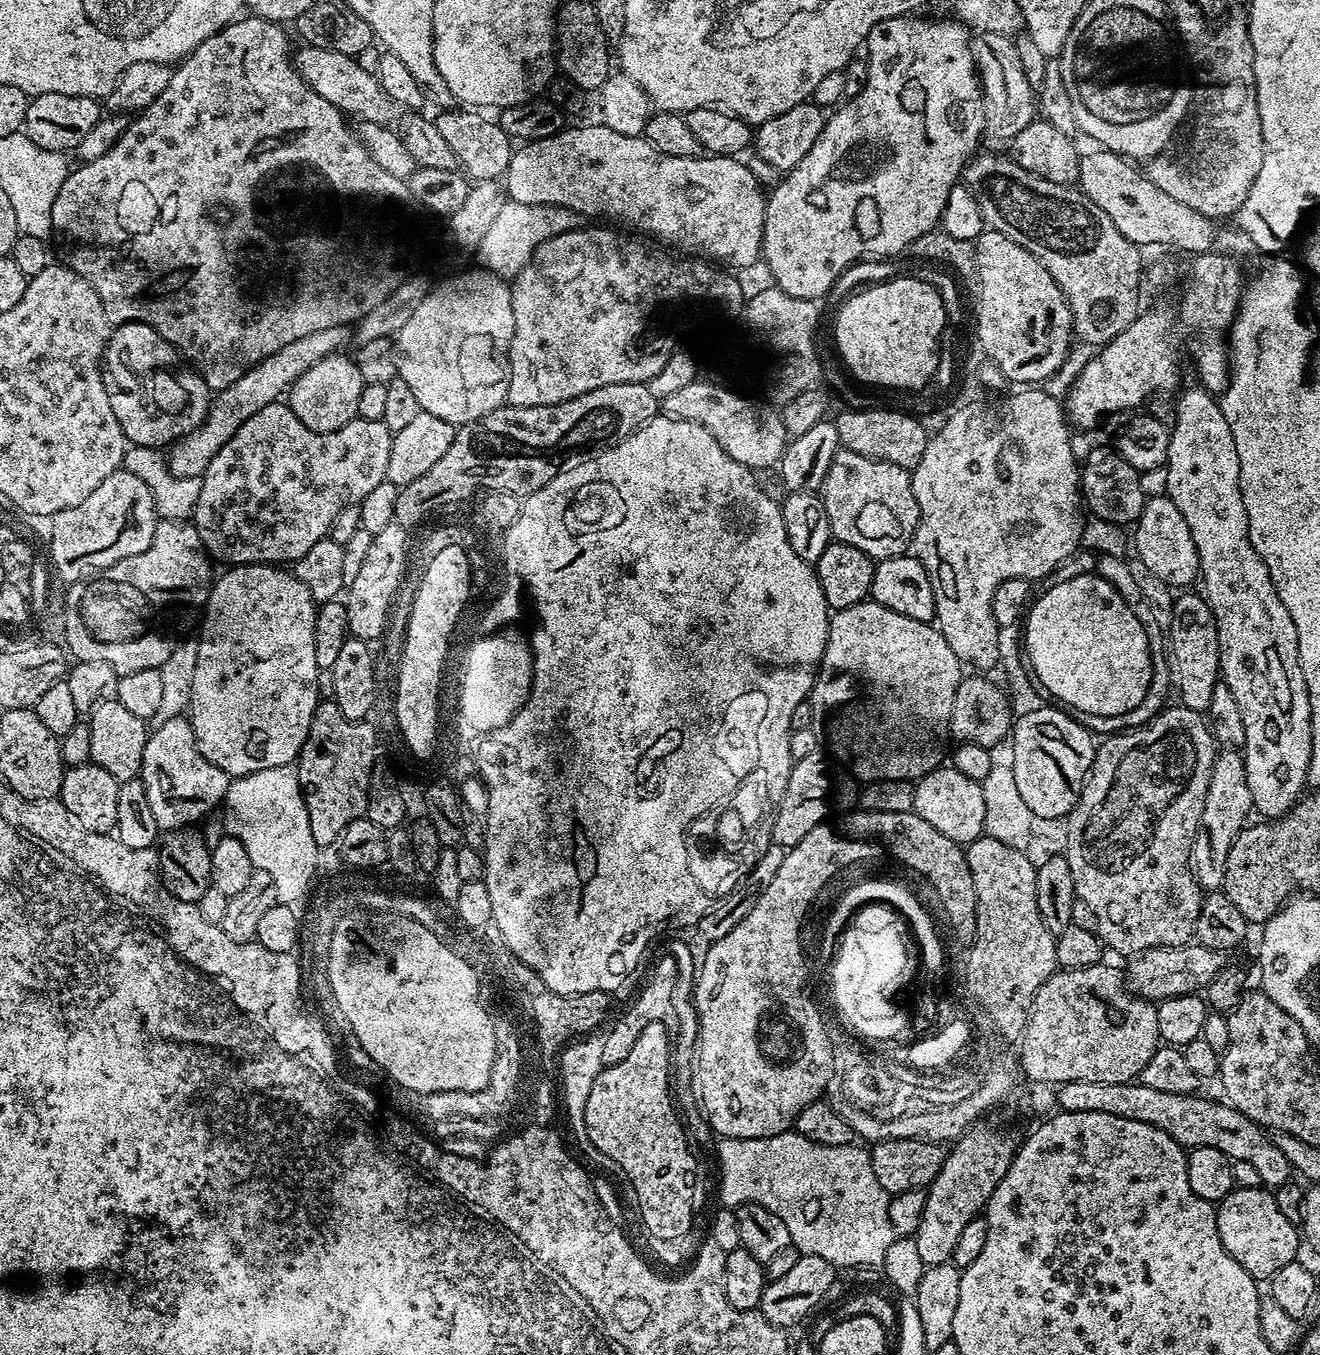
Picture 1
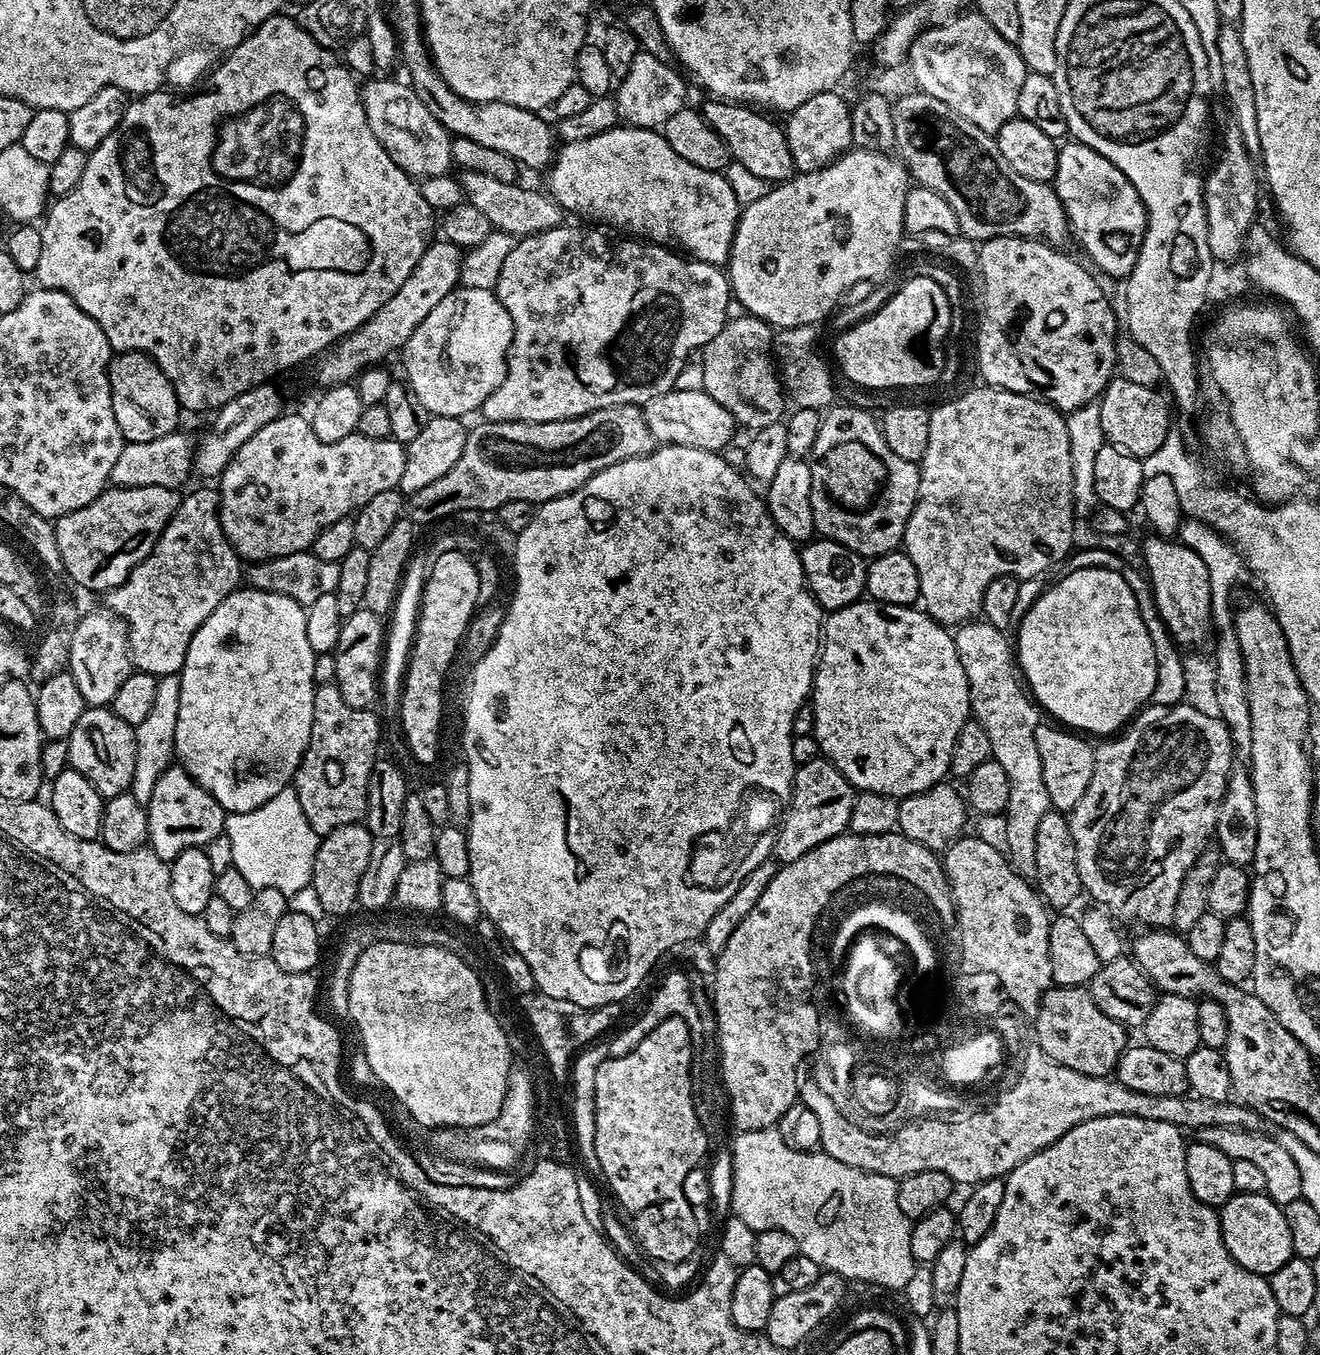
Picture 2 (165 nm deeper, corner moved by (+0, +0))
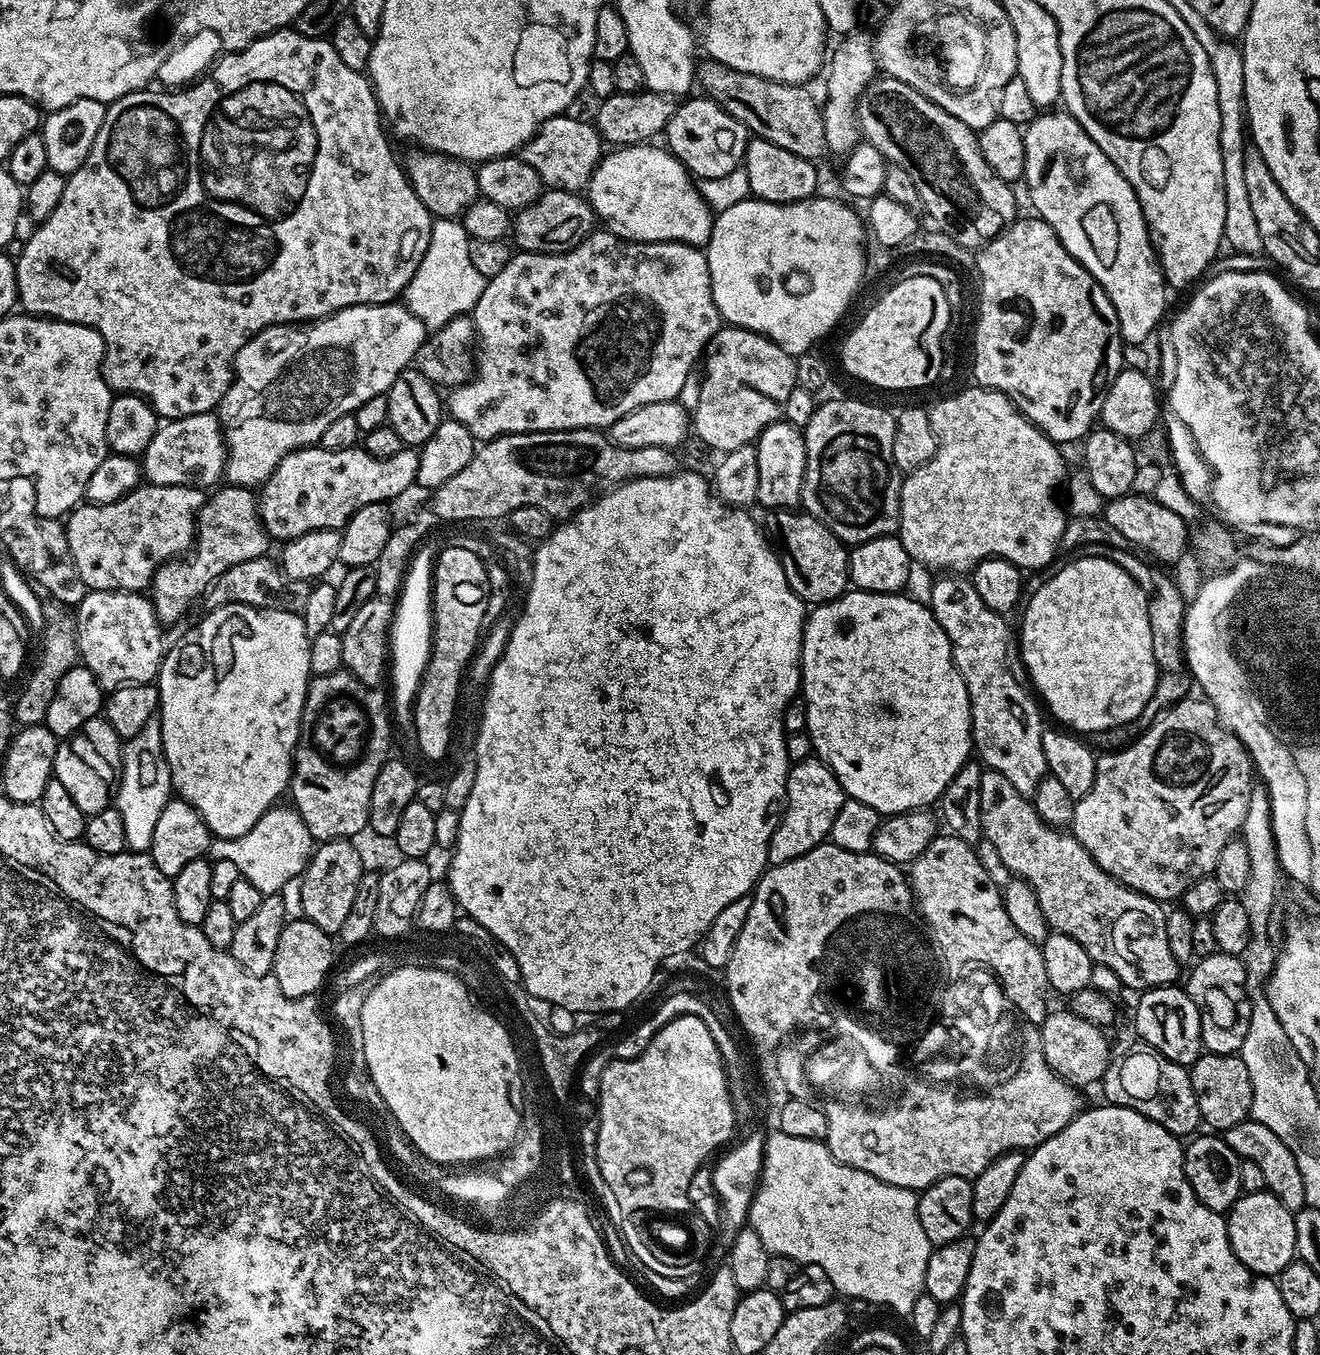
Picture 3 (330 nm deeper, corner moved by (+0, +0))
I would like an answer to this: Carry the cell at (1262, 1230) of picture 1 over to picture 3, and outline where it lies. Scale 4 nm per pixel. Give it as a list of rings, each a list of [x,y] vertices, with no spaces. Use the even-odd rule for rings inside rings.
[[[1270,1191],[1244,1192],[1239,1200],[1232,1203],[1226,1213],[1228,1222],[1228,1237],[1234,1254],[1257,1276],[1279,1277],[1282,1269],[1291,1264],[1296,1256],[1294,1242],[1294,1214]]]

